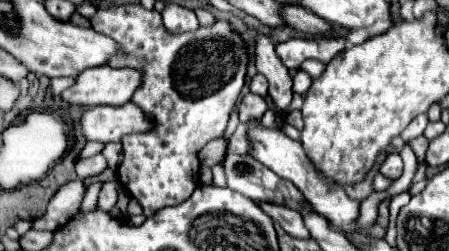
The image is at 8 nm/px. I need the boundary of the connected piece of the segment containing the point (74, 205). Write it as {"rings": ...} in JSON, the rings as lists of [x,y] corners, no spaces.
{"rings":[[[80,180],[66,182],[56,190],[56,194],[50,198],[44,216],[38,216],[32,220],[34,230],[50,230],[54,232],[56,228],[62,228],[80,208],[80,202],[84,198],[86,186]]]}

